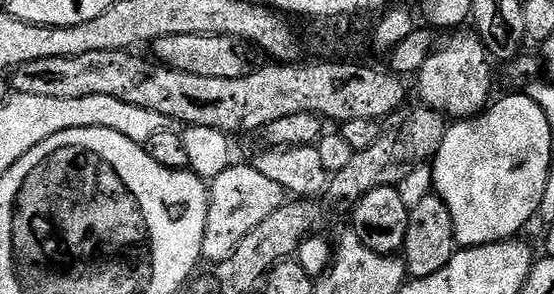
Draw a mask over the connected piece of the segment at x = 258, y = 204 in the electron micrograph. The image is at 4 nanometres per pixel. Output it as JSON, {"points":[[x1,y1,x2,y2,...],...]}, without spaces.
{"points":[[232,163,228,169,221,171,221,175,210,178,209,181,209,211,205,223,205,239,203,240,204,262,224,261,237,251,241,239,257,227,273,211,277,211,285,203,285,191,273,179,261,175,254,164,239,165]]}

